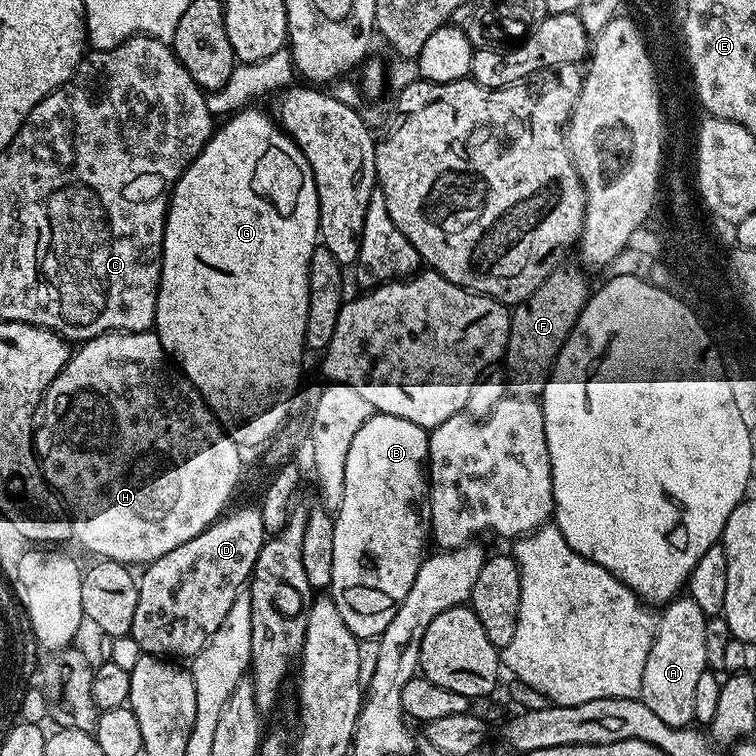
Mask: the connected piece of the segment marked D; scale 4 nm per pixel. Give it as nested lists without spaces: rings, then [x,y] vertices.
[[[255,503],[234,508],[225,511],[202,534],[190,538],[190,542],[182,542],[182,546],[170,550],[170,554],[162,554],[162,558],[141,571],[144,573],[139,573],[138,607],[134,609],[130,634],[134,642],[138,642],[141,653],[163,658],[193,658],[207,646],[211,636],[222,626],[230,606],[234,604],[235,596],[251,580],[254,562],[258,562],[258,554],[266,539],[262,514]]]

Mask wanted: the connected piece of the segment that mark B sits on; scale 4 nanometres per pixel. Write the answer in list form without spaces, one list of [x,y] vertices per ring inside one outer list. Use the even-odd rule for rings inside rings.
[[[376,412],[368,421],[354,434],[354,442],[350,442],[350,454],[346,454],[346,482],[342,490],[342,506],[335,509],[334,519],[334,574],[332,575],[332,586],[330,595],[333,602],[338,606],[342,619],[346,626],[360,640],[379,638],[390,626],[390,618],[398,614],[398,606],[410,594],[410,586],[414,586],[414,578],[418,574],[420,564],[426,558],[424,547],[430,544],[430,521],[432,515],[428,509],[428,477],[426,475],[426,461],[428,459],[428,433],[429,429],[418,426],[414,422],[406,422],[406,418],[394,418],[390,414]]]

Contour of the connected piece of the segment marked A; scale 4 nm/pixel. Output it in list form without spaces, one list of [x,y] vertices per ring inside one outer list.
[[[681,594],[676,597],[674,600],[668,601],[667,604],[663,605],[662,611],[659,613],[657,622],[656,622],[656,637],[654,642],[650,646],[650,654],[646,658],[646,670],[642,670],[642,690],[639,694],[640,701],[643,702],[646,706],[650,706],[650,710],[657,718],[662,718],[662,722],[666,722],[666,726],[674,726],[675,728],[687,728],[694,721],[694,689],[698,682],[698,678],[701,674],[706,671],[708,668],[706,660],[706,651],[705,651],[705,631],[706,624],[709,617],[704,615],[704,611],[701,610],[698,606],[698,602],[694,602],[692,597],[687,594]]]

